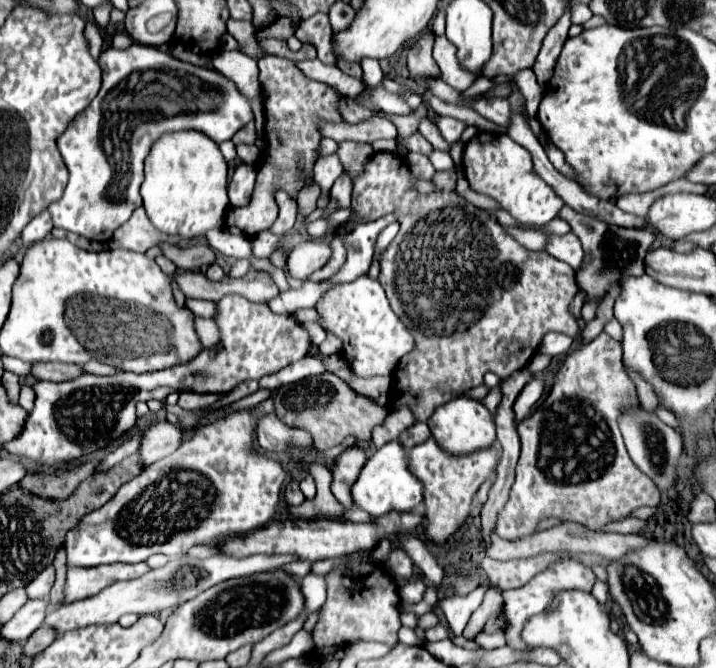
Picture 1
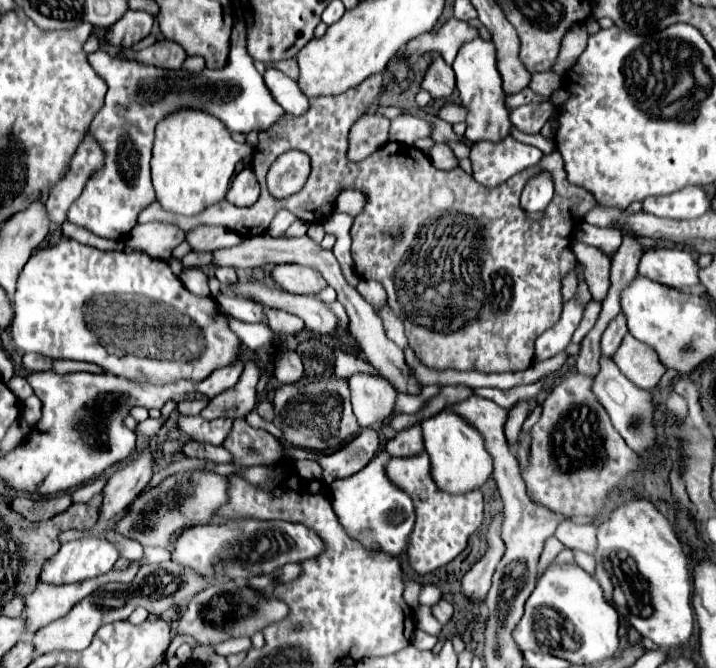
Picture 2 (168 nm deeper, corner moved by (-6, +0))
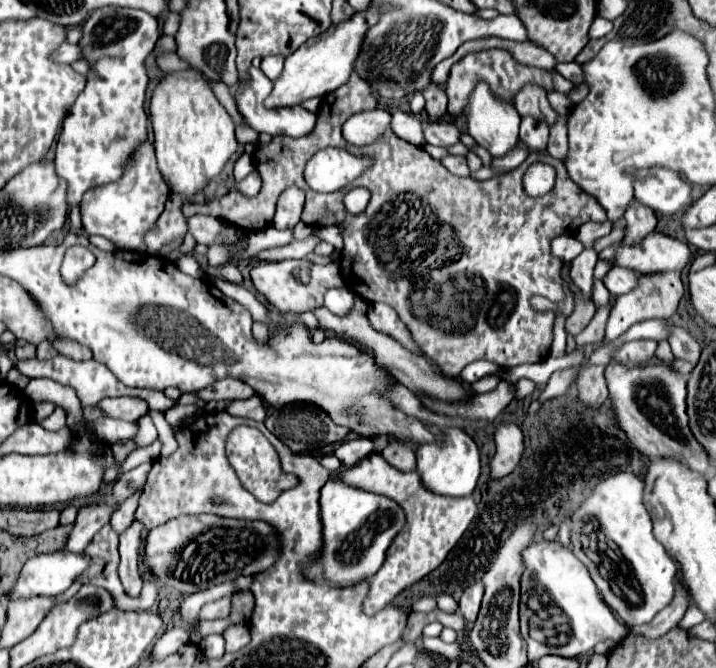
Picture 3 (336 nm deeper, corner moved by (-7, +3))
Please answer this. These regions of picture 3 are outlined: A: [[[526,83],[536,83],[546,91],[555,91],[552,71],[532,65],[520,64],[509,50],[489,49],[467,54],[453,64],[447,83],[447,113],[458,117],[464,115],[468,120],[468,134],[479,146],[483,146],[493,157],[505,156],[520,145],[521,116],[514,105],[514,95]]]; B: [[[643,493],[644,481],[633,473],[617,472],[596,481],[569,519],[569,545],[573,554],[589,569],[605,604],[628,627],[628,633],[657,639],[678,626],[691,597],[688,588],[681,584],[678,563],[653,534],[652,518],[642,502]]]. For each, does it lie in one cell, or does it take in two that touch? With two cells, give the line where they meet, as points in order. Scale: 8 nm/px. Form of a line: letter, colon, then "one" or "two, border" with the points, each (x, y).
A: two, border (513, 103), (498, 99), (488, 89), (488, 85), (481, 81), (470, 94), (464, 114)
B: two, border (678, 578), (674, 583), (675, 592), (672, 599), (650, 621), (628, 629)

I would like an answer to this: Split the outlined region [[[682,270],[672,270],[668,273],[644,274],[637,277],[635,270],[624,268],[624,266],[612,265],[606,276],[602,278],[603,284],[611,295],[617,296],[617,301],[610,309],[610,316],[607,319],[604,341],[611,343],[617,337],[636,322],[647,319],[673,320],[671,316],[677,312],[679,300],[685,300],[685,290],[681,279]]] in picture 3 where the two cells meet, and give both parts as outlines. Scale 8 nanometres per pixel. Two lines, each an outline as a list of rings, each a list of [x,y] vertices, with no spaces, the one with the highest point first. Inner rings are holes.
[[[612,265],[602,281],[609,293],[618,297],[636,289],[638,284],[637,273],[635,270],[624,268],[624,266]]]
[[[672,270],[668,273],[653,273],[638,276],[636,289],[619,295],[616,303],[614,303],[614,306],[610,309],[604,341],[606,343],[616,341],[617,337],[621,337],[621,334],[626,332],[626,330],[636,322],[647,319],[673,320],[671,316],[677,312],[679,300],[685,300],[684,294],[686,288],[681,279],[681,271],[682,270]]]

